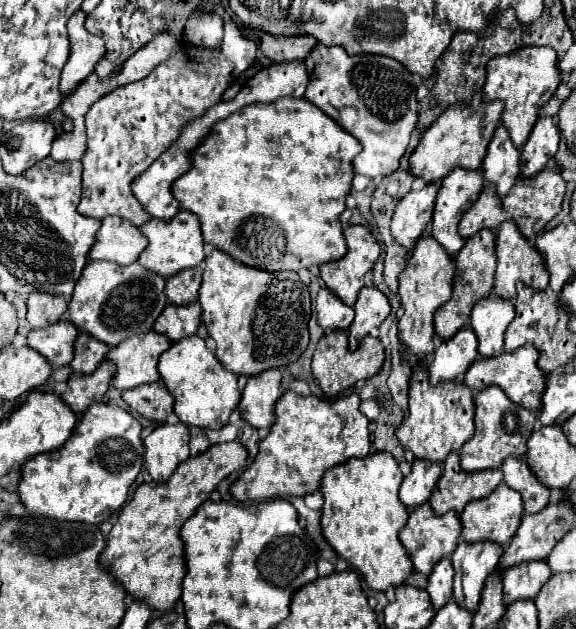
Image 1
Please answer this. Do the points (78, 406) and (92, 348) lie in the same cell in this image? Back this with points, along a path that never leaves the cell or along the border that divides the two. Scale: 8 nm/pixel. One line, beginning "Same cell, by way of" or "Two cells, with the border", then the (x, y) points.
Two cells, with the border (74, 373), (86, 375), (93, 374), (93, 372), (95, 372), (96, 370), (96, 367), (99, 366), (99, 364), (103, 360), (106, 359)

